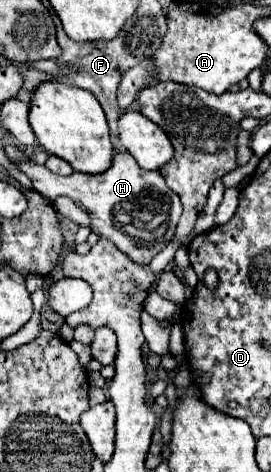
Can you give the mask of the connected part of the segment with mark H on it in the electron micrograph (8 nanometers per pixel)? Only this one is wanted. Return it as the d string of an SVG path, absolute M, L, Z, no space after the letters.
M128 151L116 153L110 169L98 175L74 171L72 175L62 177L50 173L44 165L34 165L30 161L22 161L18 167L32 179L32 187L50 201L54 201L58 195L66 195L88 211L92 221L90 229L100 239L112 241L134 263L148 265L150 259L170 243L176 231L176 223L182 213L180 199L166 185L160 171L142 171Z

